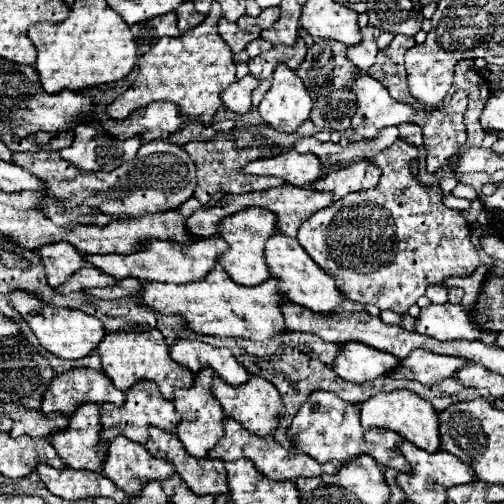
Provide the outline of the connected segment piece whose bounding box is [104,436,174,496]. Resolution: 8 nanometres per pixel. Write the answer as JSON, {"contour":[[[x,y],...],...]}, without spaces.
{"contour":[[[120,436],[110,444],[104,476],[112,478],[128,496],[136,496],[148,482],[172,478],[174,466],[172,462],[154,458],[144,446],[138,446],[138,442]]]}

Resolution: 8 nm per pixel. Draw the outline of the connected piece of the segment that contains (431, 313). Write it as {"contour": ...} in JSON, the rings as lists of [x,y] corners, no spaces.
{"contour":[[[430,304],[420,310],[414,330],[436,340],[480,340],[478,326],[470,322],[462,304]]]}

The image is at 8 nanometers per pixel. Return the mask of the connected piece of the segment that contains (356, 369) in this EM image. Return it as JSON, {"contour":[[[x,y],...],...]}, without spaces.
{"contour":[[[346,342],[334,360],[332,370],[348,382],[368,382],[394,370],[400,360],[388,352],[364,346],[362,342]]]}

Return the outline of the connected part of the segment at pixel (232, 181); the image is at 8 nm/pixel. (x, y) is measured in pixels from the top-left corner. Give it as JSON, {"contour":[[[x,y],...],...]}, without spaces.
{"contour":[[[218,134],[218,138],[212,142],[188,142],[186,152],[188,152],[188,156],[192,156],[192,162],[196,164],[198,184],[194,190],[194,198],[198,198],[198,202],[202,206],[206,206],[218,190],[222,190],[226,194],[244,194],[244,192],[256,192],[256,190],[262,192],[262,190],[284,184],[284,180],[274,178],[274,176],[246,176],[246,174],[242,174],[242,168],[250,160],[256,160],[260,154],[264,154],[264,146],[250,146],[244,150],[238,150],[234,146],[234,142],[228,138],[228,134]]]}

